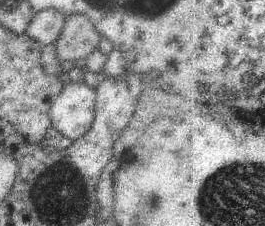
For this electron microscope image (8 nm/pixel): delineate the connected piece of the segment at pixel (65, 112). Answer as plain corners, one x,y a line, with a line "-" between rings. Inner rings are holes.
84,82
65,84
49,111
59,136
74,141
88,133
95,118
96,96
95,89
90,89

